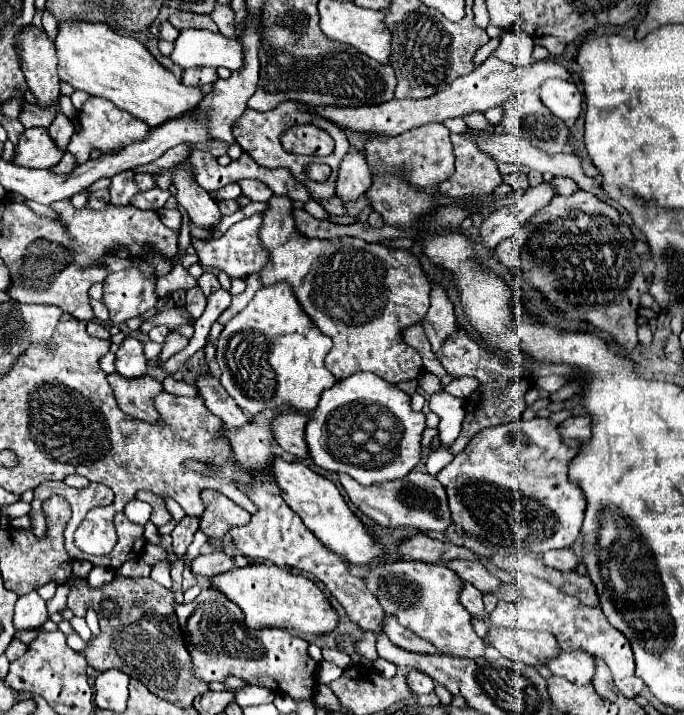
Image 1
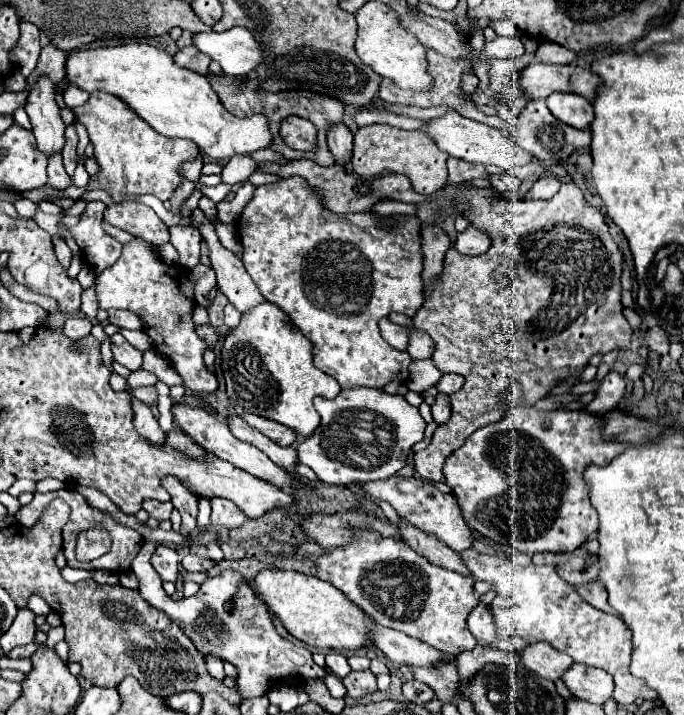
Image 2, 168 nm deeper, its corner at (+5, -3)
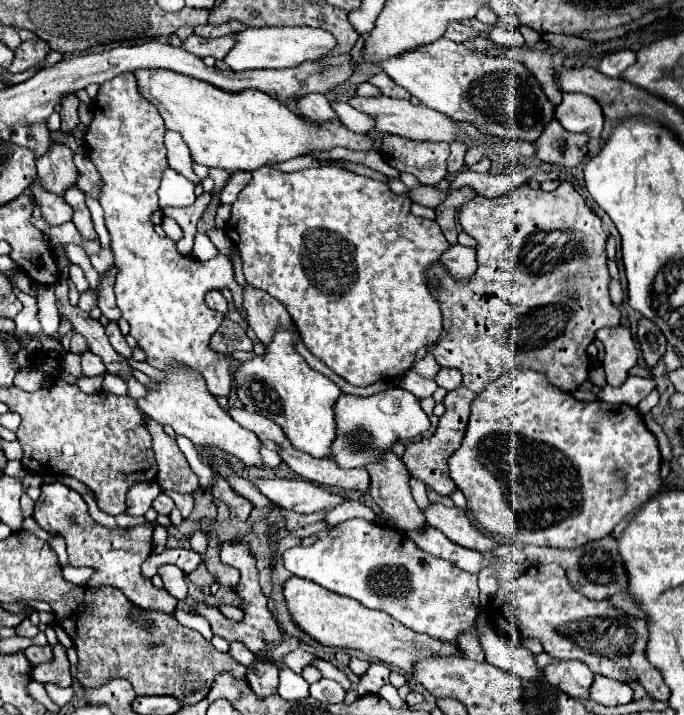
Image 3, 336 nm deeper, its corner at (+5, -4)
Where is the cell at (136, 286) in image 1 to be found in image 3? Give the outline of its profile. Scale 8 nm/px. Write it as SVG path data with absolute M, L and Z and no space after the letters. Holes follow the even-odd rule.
M122 72L114 76L112 80L104 82L98 90L96 96L96 108L94 108L94 120L86 130L84 144L88 158L94 162L98 172L102 174L104 186L102 186L102 198L100 204L104 208L104 218L106 218L106 228L112 238L112 250L118 266L118 276L114 284L116 292L116 302L118 308L122 310L122 318L128 320L130 324L130 336L136 338L138 348L146 354L146 362L154 368L168 368L172 360L184 362L190 368L196 368L204 380L208 390L214 396L228 396L234 388L234 378L232 378L232 356L222 354L210 348L210 338L216 332L216 328L222 322L222 314L208 308L204 302L204 294L210 292L212 288L224 288L228 286L234 294L234 304L242 320L246 320L240 304L242 304L242 286L234 280L234 270L232 264L218 254L212 260L198 260L192 256L182 256L176 248L176 242L164 236L158 236L154 232L154 224L150 216L158 210L158 186L162 180L162 172L166 170L166 148L164 148L164 120L158 112L158 108L148 102L136 86L136 76L132 72Z

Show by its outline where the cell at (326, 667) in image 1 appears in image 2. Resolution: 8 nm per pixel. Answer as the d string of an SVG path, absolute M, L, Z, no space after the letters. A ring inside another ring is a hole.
M326 671L326 675L322 677L322 681L326 683L328 691L334 695L334 697L344 697L346 695L346 687L342 685L342 681L338 677L334 677L330 671Z

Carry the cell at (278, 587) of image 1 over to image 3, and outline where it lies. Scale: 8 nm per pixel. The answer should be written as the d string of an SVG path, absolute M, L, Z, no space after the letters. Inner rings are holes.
M296 576L290 578L286 582L284 596L288 600L288 610L292 612L294 622L312 638L316 638L320 644L330 648L340 648L340 650L360 650L368 656L374 656L386 664L400 668L406 674L414 674L414 664L420 658L462 656L456 642L436 640L428 634L414 632L402 626L400 622L396 622L392 616L388 616L382 610L366 608L354 598L328 592L326 588L320 588L318 584L312 584L304 578L296 578Z

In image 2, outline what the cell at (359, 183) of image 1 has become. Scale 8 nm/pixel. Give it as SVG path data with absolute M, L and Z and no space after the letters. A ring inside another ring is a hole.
M336 125L332 127L332 131L328 131L328 147L336 159L336 165L340 165L342 169L350 163L352 159L352 133L348 131L346 125Z

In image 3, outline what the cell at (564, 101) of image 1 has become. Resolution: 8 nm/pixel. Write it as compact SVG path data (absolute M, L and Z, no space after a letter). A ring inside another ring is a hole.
M564 94L562 104L556 110L556 120L568 132L584 132L590 138L600 138L604 126L604 114L600 104L584 94Z

